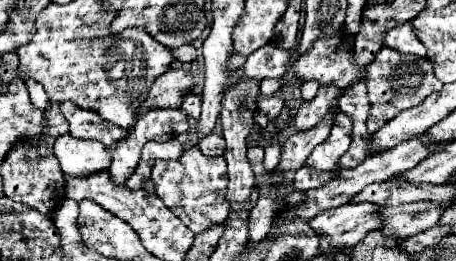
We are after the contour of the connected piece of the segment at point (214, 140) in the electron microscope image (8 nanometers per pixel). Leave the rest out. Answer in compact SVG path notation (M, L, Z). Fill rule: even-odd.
M211 133L211 135L205 135L203 139L199 139L197 147L203 149L205 155L223 155L223 151L225 151L225 139L221 135Z

